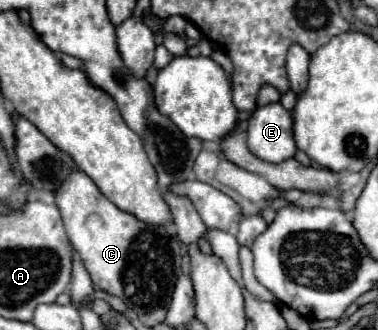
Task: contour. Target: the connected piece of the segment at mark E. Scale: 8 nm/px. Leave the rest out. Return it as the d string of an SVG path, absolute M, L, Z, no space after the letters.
M279 103L257 107L251 113L247 143L253 155L269 163L281 163L295 155L293 117Z

